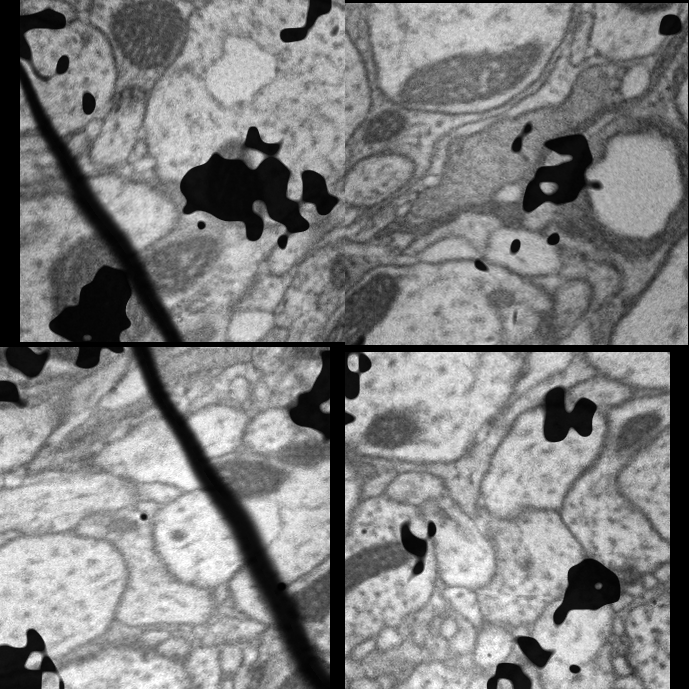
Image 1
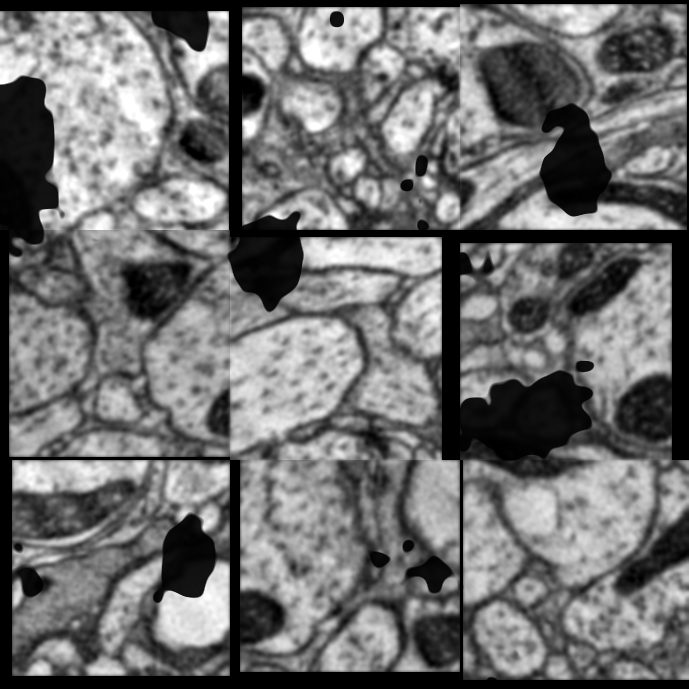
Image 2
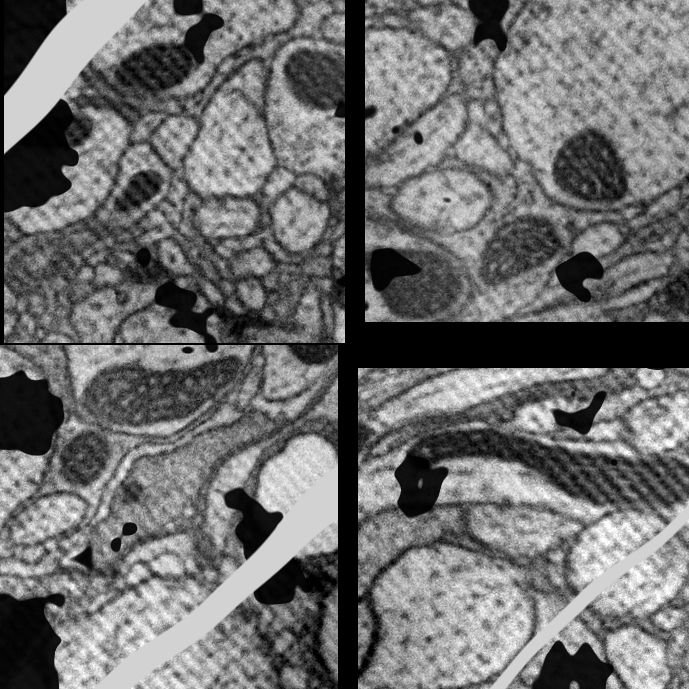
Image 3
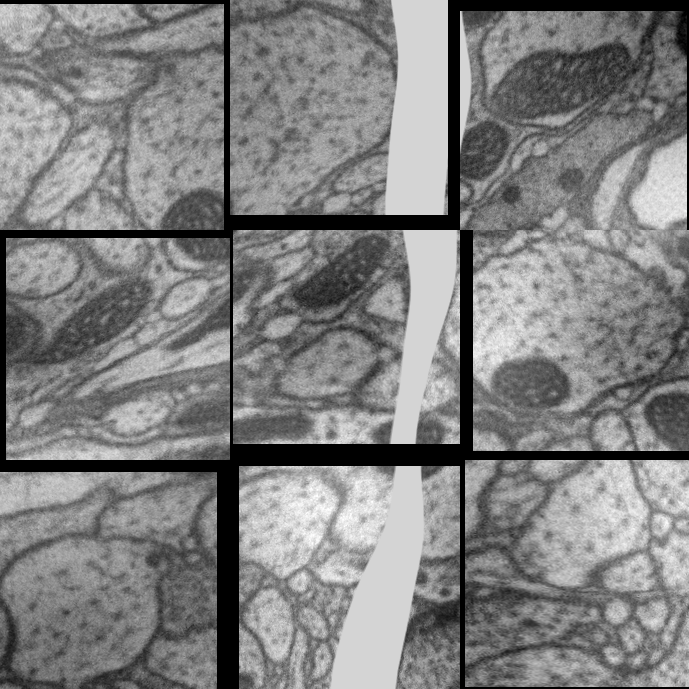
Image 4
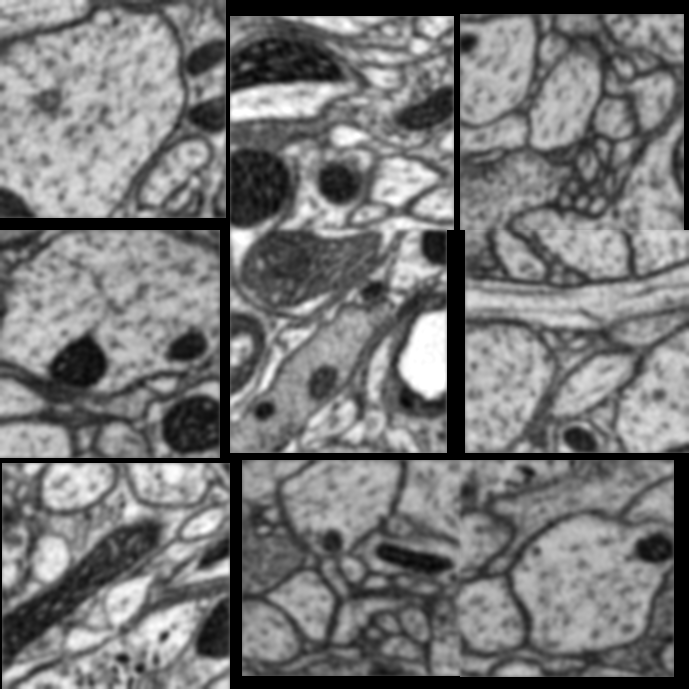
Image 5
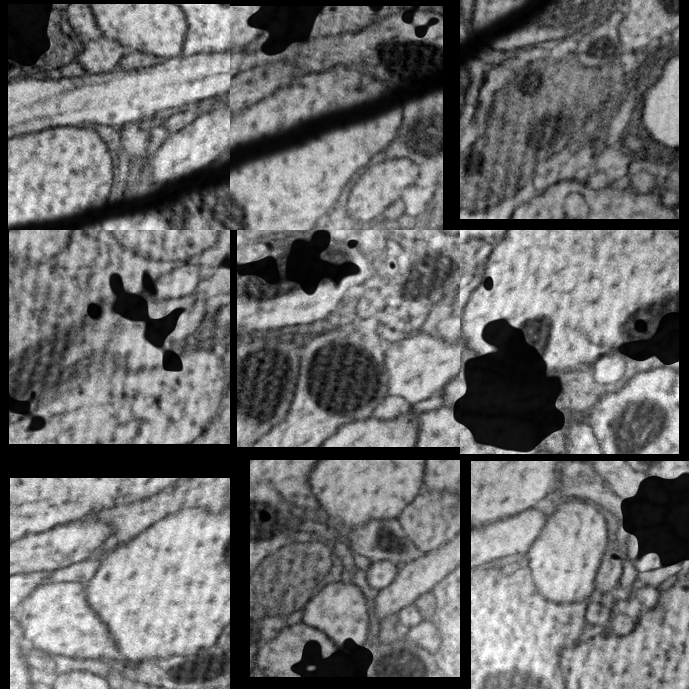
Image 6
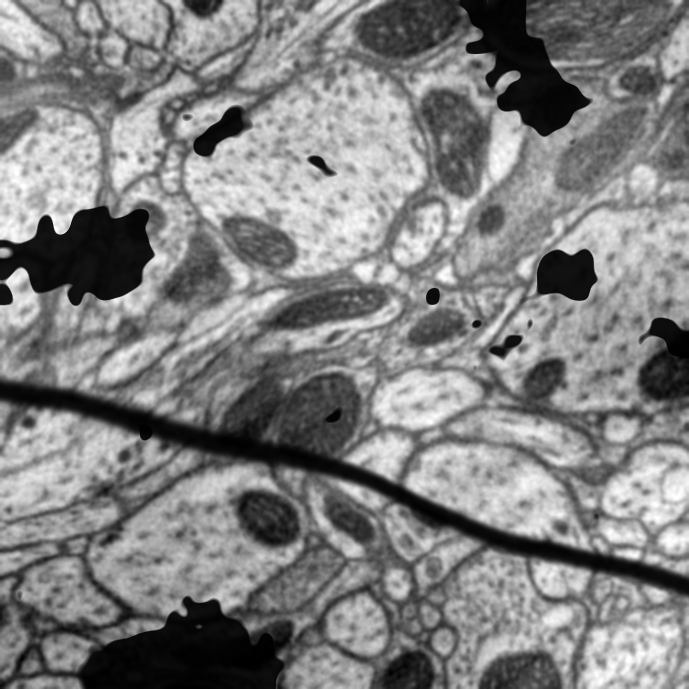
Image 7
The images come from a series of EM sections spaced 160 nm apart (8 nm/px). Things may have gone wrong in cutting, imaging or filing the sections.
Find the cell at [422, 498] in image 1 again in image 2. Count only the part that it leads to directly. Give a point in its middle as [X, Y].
[262, 35]

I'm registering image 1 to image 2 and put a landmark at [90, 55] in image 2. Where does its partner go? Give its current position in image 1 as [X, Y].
[327, 63]

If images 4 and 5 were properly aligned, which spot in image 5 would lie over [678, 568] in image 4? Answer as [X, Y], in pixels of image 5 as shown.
[630, 112]

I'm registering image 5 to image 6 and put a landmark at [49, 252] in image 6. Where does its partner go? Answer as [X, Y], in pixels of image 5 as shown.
[65, 516]

